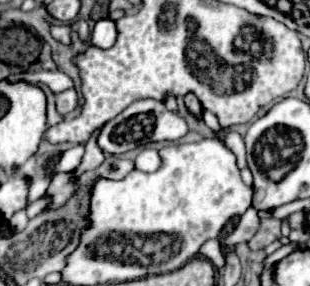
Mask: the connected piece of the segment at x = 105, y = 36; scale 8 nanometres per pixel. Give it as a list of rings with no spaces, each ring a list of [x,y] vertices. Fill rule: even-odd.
[[[101,18],[95,22],[91,32],[91,44],[97,48],[111,48],[117,40],[117,26],[111,18]]]

